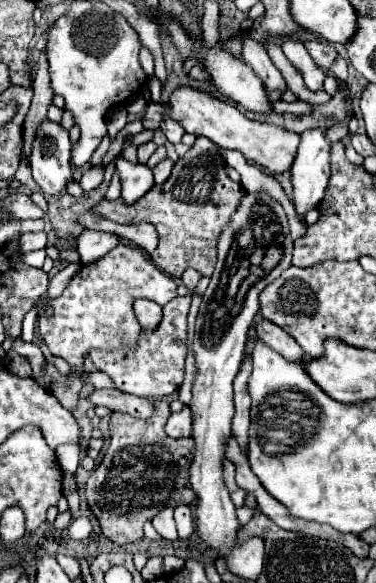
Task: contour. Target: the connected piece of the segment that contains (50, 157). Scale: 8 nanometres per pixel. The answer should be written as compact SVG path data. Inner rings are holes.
M45 121L33 141L31 171L45 195L57 195L73 179L69 161L71 141L69 133L53 121Z

